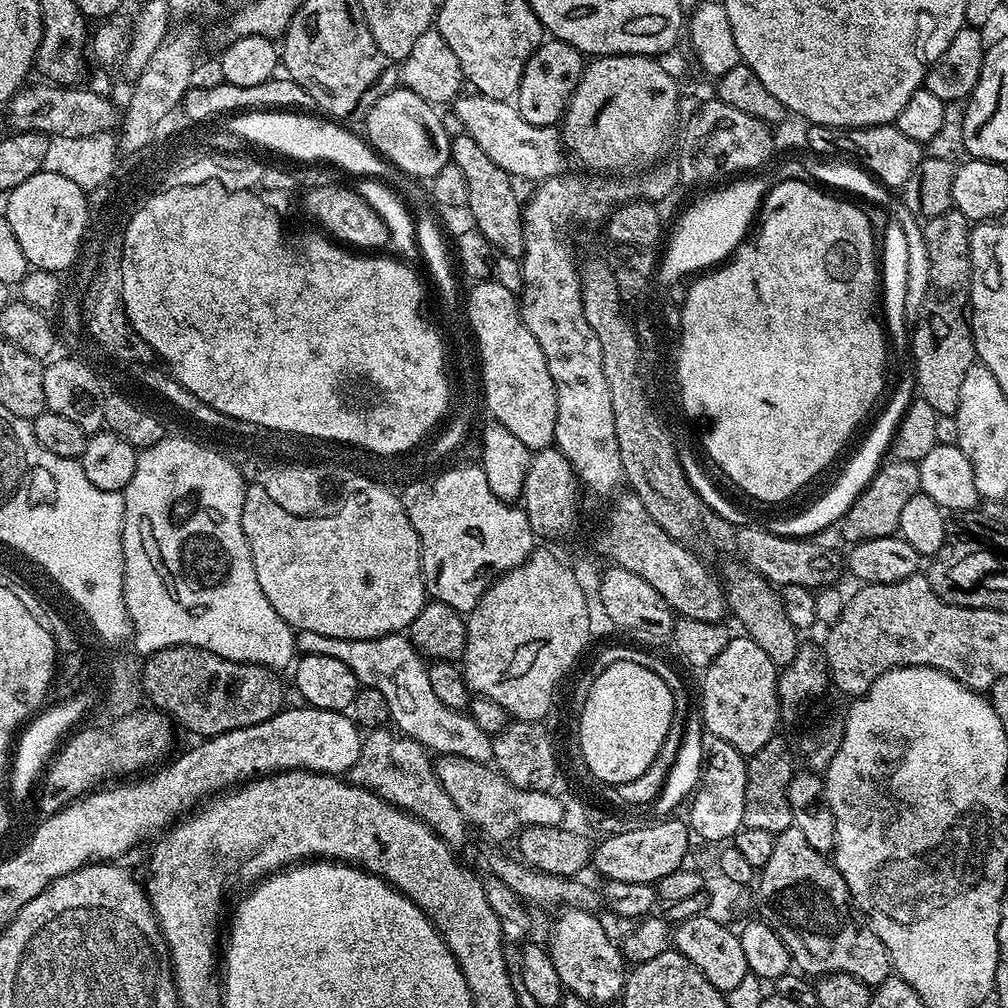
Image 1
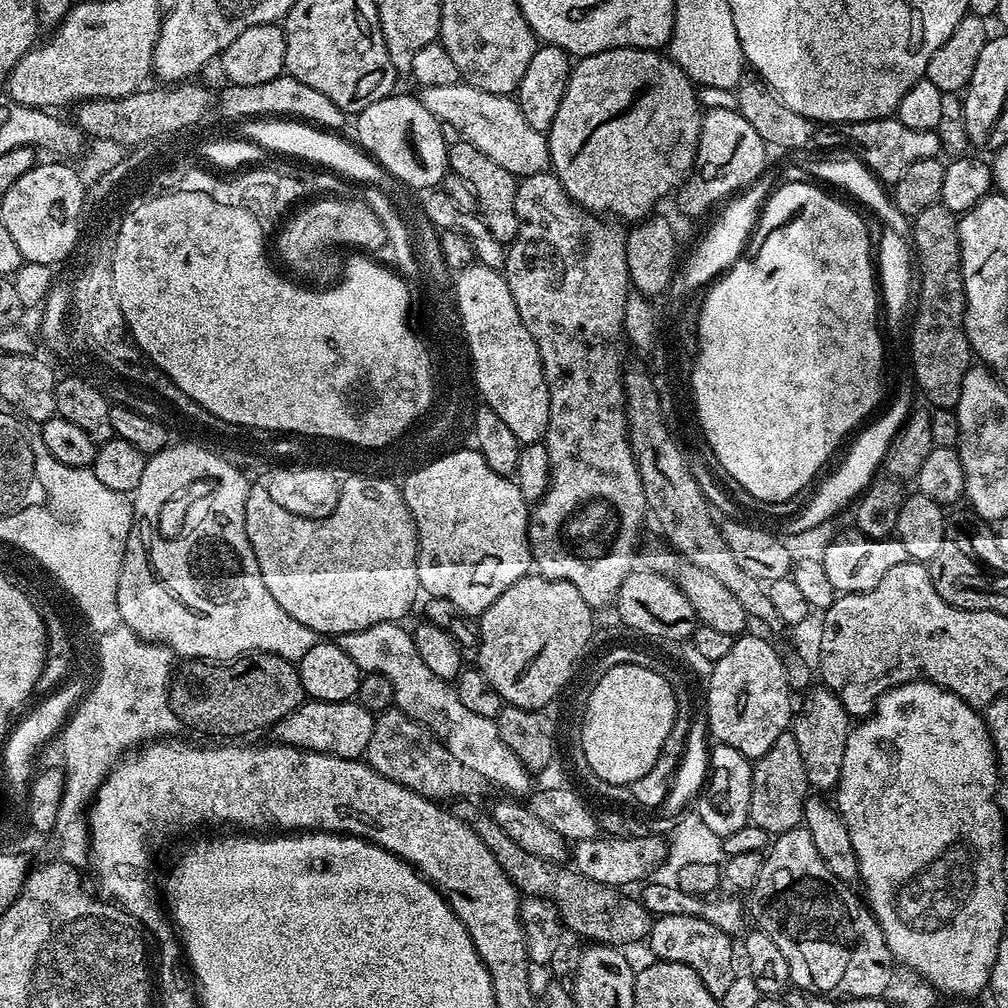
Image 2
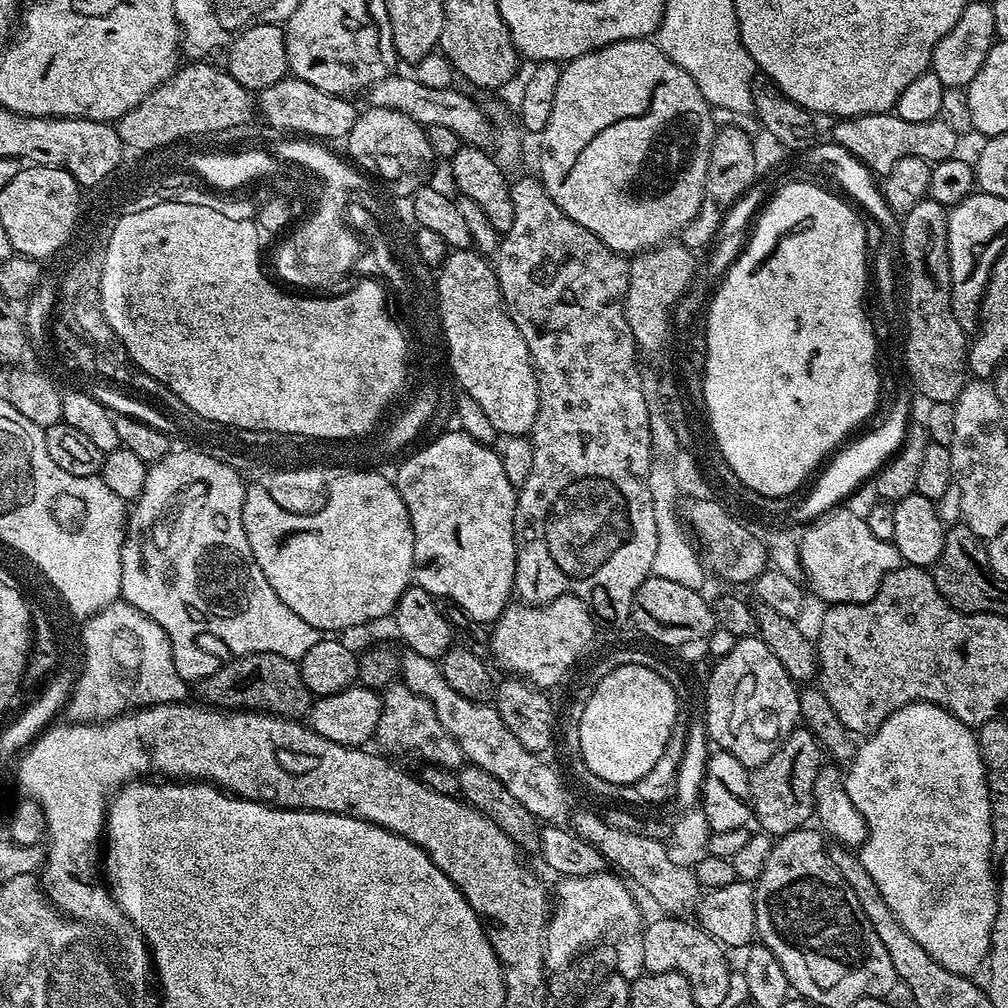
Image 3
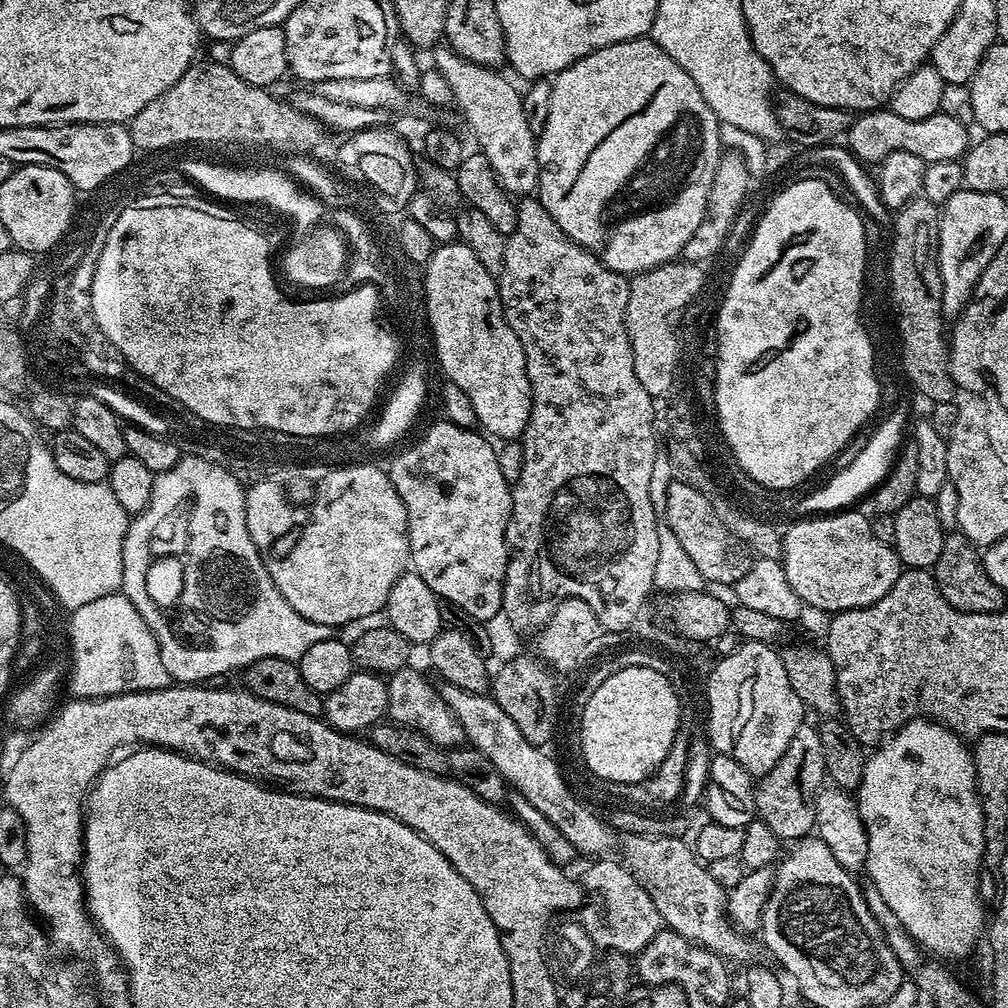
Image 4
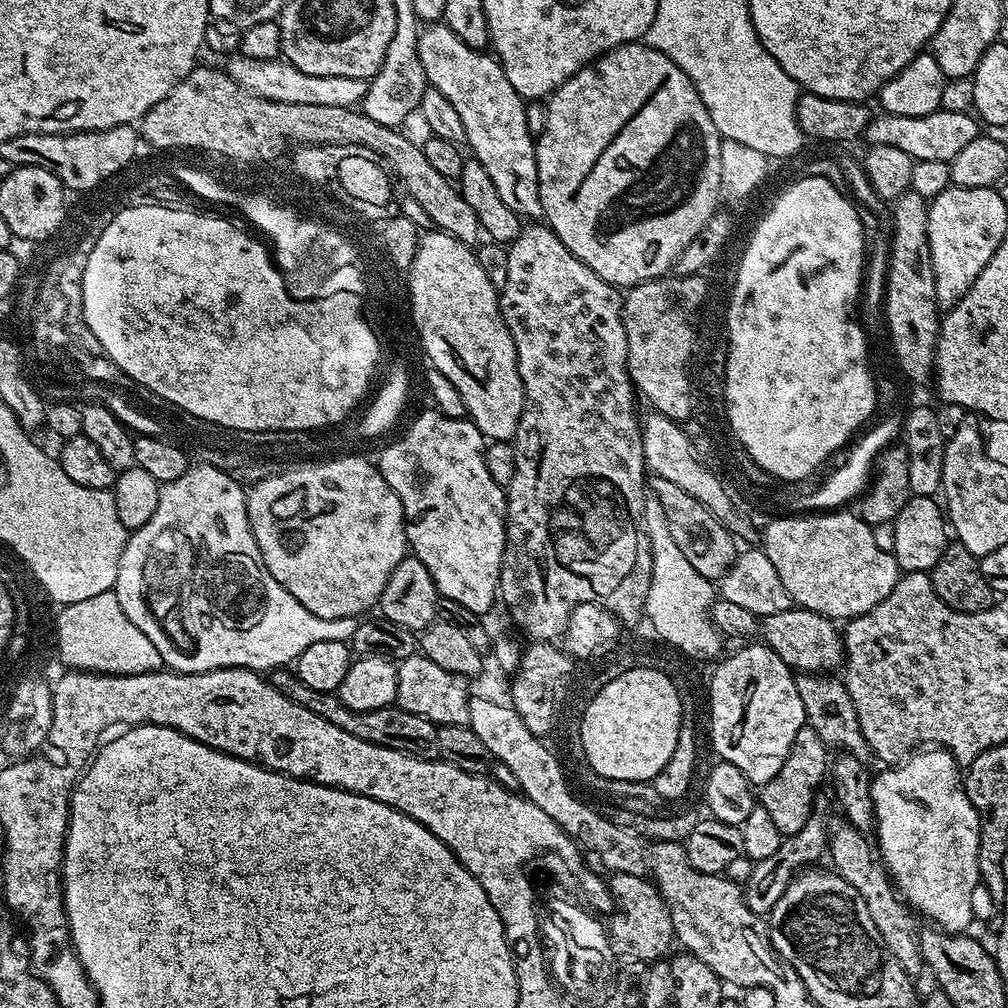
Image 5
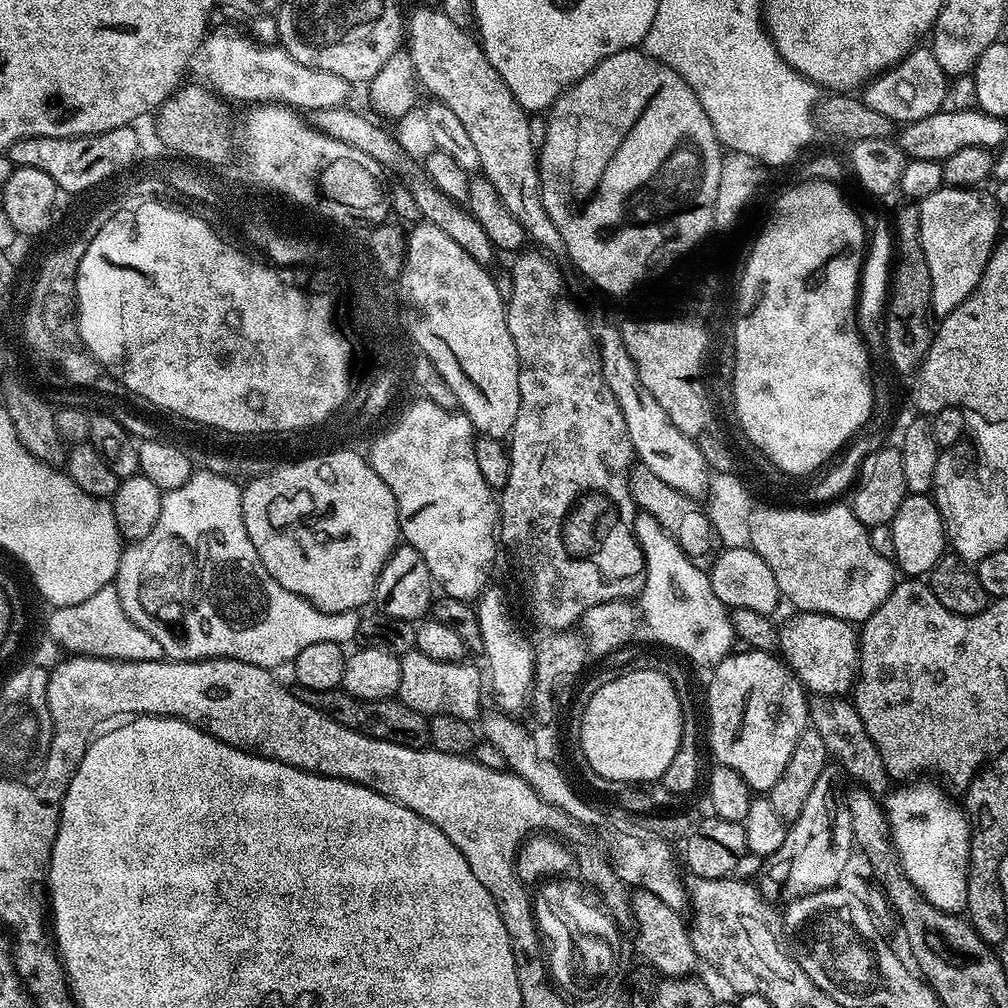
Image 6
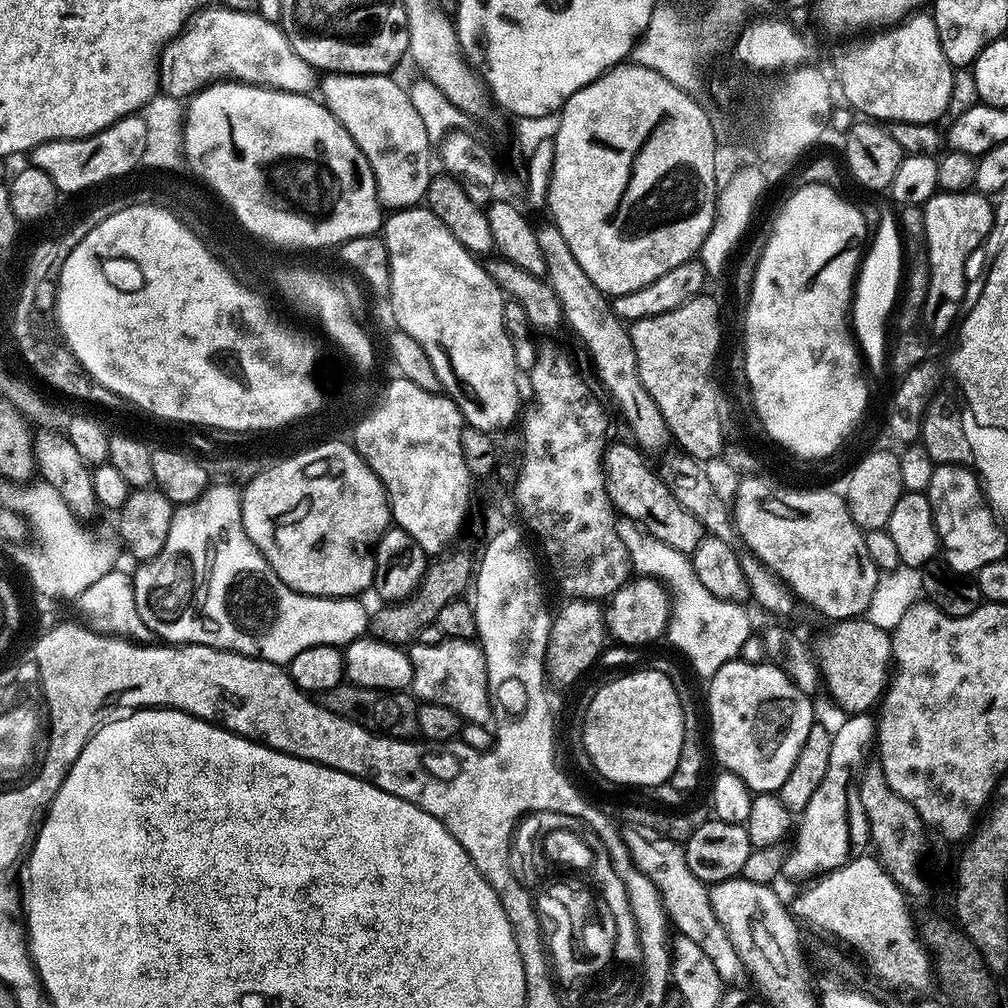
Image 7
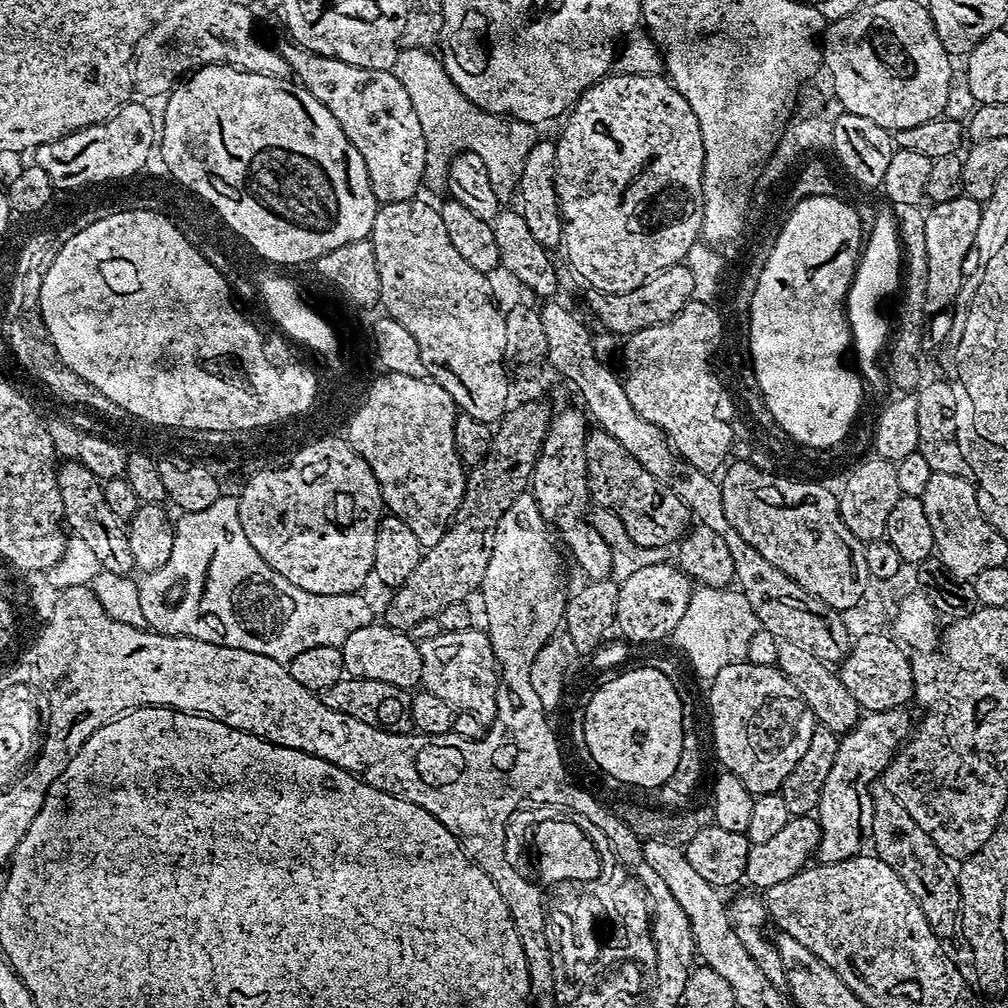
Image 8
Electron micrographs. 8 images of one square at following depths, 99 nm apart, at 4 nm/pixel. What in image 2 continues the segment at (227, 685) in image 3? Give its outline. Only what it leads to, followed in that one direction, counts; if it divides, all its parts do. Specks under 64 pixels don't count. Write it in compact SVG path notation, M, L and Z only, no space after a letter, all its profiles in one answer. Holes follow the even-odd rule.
M249 652L243 658L231 662L188 660L175 669L169 686L169 702L174 714L185 729L205 732L208 738L244 738L247 732L259 728L271 729L286 714L298 710L306 697L299 667L293 661L282 658L277 652Z

